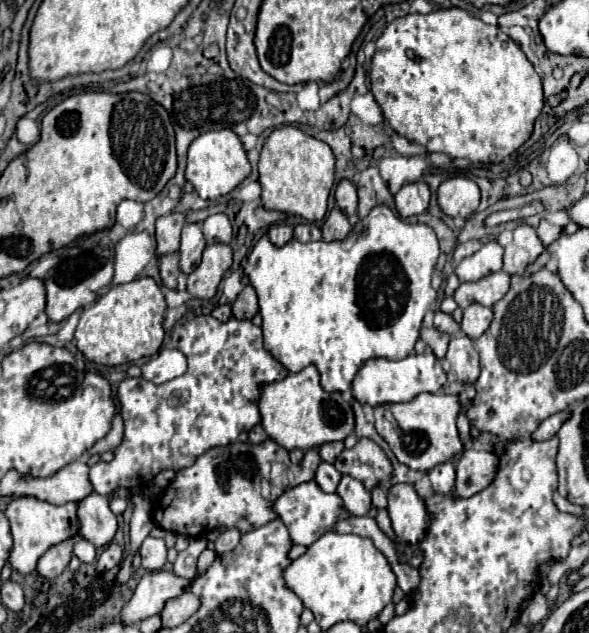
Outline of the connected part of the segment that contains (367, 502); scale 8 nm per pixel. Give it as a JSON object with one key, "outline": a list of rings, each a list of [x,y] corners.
{"outline":[[[344,475],[338,491],[336,491],[344,503],[344,509],[352,517],[364,517],[372,509],[370,491],[364,489],[364,485],[358,479],[352,479],[350,475]]]}

